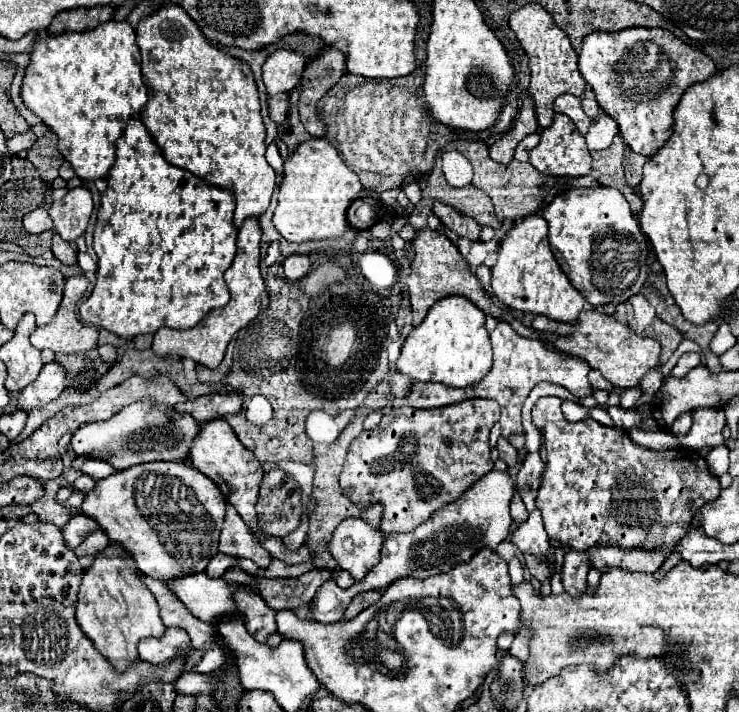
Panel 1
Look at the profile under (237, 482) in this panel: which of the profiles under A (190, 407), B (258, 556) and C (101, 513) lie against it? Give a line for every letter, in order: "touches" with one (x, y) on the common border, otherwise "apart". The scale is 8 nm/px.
A: touches (213, 419)
B: touches (239, 515)
C: touches (210, 479)

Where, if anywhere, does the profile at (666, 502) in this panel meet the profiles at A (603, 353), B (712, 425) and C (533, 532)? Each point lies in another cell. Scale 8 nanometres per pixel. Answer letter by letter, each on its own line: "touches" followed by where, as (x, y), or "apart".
A: apart
B: touches (689, 448)
C: touches (544, 526)

